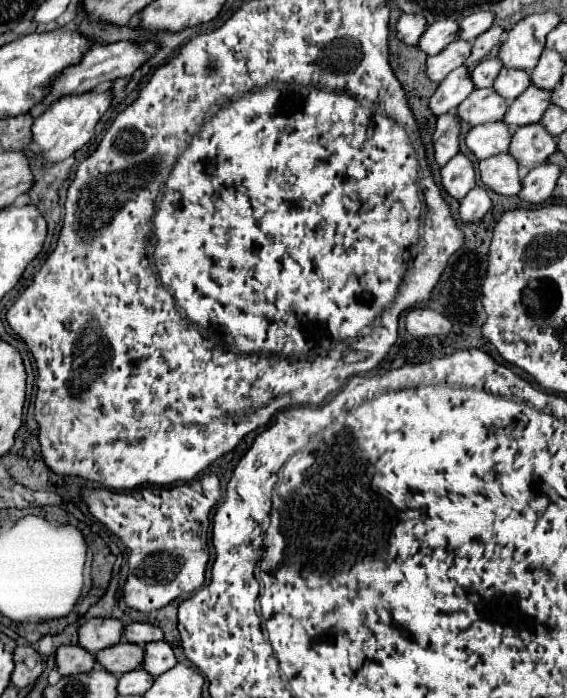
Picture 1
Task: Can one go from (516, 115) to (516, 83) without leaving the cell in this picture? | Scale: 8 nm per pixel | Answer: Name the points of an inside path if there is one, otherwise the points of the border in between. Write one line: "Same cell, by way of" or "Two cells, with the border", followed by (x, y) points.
Two cells, with the border (509, 102), (512, 102), (514, 101), (514, 99), (516, 99), (516, 97), (519, 97), (526, 89), (528, 89), (528, 87), (531, 84)

